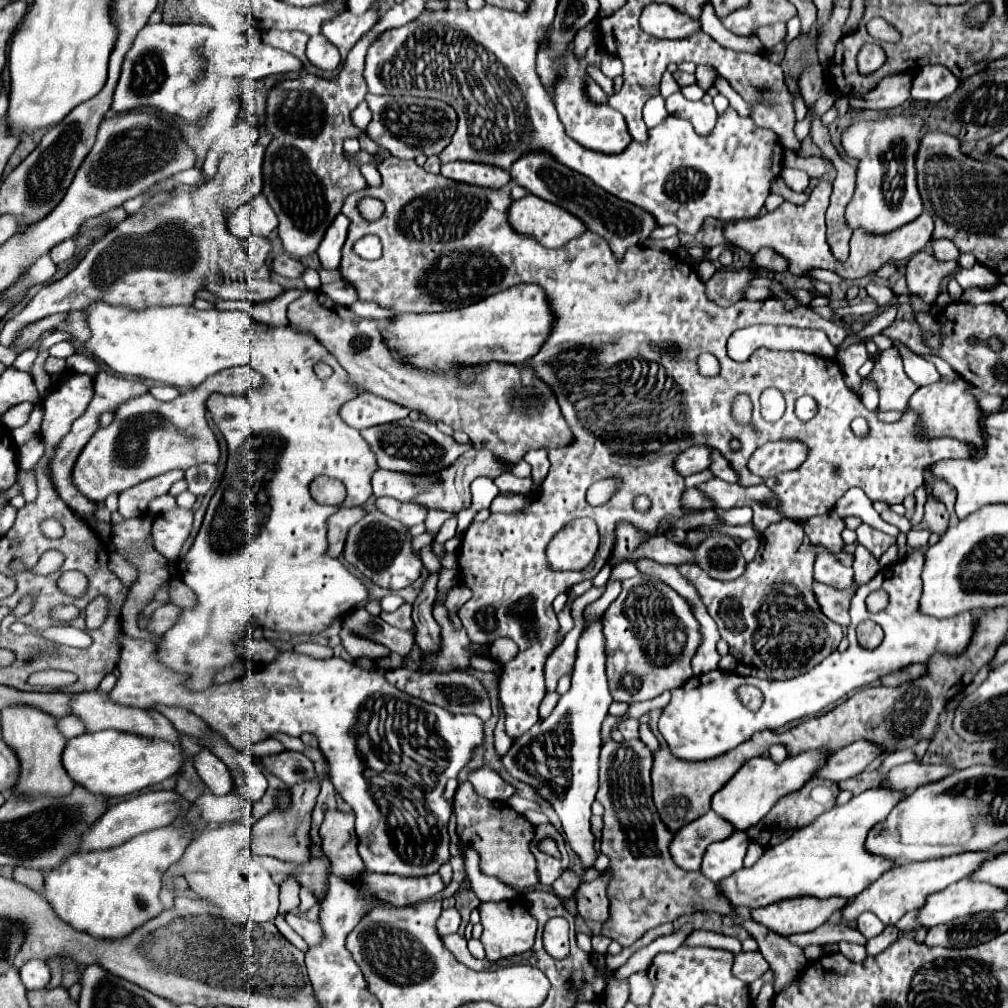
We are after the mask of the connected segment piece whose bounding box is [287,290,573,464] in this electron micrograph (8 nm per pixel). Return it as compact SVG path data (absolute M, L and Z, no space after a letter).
M307 290L303 296L289 304L289 324L311 332L349 372L349 378L359 388L403 404L411 410L423 412L429 420L443 420L453 430L463 430L471 436L475 448L489 448L503 462L515 464L529 450L537 448L561 448L571 444L573 434L563 420L555 394L543 380L535 376L535 370L527 364L487 364L479 374L479 384L471 388L457 382L453 376L423 376L419 370L411 370L397 362L379 332L377 320L359 318L349 308L335 306L323 292Z

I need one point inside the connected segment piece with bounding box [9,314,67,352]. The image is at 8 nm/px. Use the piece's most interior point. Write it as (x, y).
(30, 335)

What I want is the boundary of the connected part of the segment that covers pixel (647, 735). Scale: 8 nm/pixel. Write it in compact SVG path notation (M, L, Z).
M643 716L641 718L641 740L655 752L655 750L659 750L661 748L661 744L659 744L659 740L655 738L655 734L649 730L649 716Z

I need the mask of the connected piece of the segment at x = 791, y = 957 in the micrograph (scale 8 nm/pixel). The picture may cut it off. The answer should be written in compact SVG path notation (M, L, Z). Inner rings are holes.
M743 920L743 928L759 942L759 952L769 962L769 970L775 974L775 994L779 994L789 982L793 982L803 968L807 966L807 958L803 950L791 944L785 936L755 924L755 920Z

